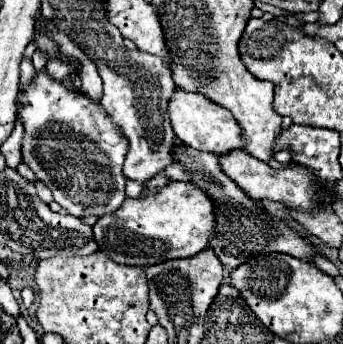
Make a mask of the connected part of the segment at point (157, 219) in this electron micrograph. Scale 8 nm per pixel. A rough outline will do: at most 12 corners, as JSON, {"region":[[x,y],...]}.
{"region":[[204,190],[126,198],[94,238],[118,264],[190,258],[212,240]]}

